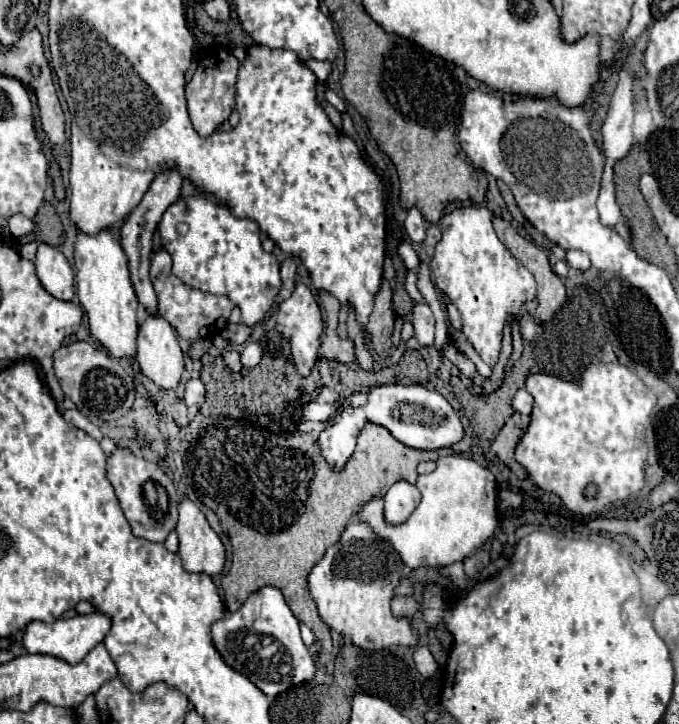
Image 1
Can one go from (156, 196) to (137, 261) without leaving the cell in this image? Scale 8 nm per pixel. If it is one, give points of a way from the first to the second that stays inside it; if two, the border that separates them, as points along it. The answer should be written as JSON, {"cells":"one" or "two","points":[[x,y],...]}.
{"cells":"one","points":[[131,225],[129,241],[131,249]]}

